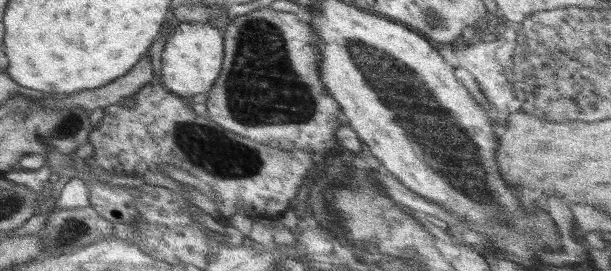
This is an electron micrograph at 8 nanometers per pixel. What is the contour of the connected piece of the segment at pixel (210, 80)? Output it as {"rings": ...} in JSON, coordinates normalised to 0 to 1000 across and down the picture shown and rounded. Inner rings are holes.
{"rings":[[[339,81],[291,85],[265,185],[262,314],[296,362],[340,339],[362,273],[365,221],[367,125],[362,114]]]}

